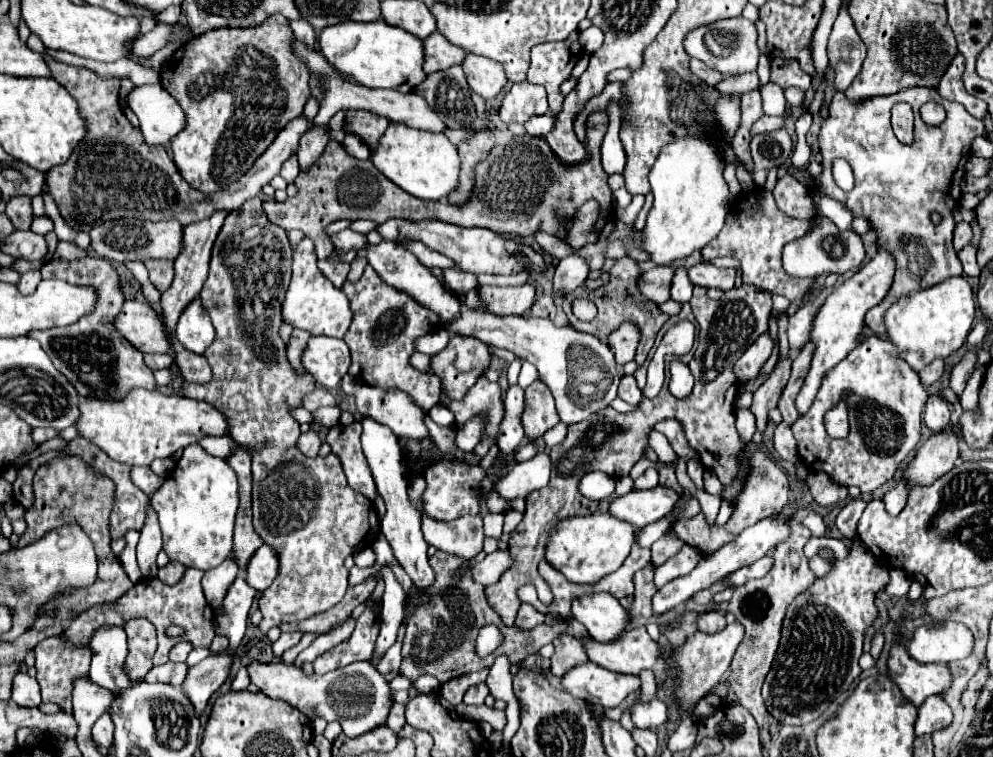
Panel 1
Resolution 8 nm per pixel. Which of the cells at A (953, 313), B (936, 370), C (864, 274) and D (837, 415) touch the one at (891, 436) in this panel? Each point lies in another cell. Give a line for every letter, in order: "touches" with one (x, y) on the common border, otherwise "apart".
A: touches (901, 356)
B: touches (921, 381)
C: touches (829, 370)
D: touches (847, 419)

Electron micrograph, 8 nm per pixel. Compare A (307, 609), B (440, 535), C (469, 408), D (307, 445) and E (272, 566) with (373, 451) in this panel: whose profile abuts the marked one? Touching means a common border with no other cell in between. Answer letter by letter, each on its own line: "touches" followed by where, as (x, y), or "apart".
A: touches (380, 525)
B: touches (421, 531)
C: apart
D: apart
E: apart

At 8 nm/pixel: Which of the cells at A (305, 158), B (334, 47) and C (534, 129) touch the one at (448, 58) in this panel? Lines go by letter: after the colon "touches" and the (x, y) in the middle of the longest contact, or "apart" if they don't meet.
A: apart
B: touches (424, 58)
C: apart

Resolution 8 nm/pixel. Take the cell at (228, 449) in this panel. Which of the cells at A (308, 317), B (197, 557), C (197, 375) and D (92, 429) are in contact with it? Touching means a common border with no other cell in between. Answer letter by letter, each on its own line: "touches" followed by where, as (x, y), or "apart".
A: apart
B: touches (211, 453)
C: apart
D: touches (212, 435)

